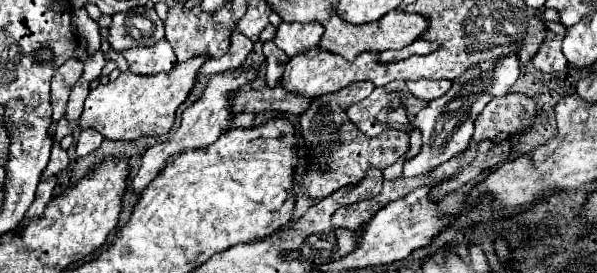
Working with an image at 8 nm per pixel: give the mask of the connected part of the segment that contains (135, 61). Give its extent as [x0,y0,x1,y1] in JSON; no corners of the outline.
[124,39,176,75]

